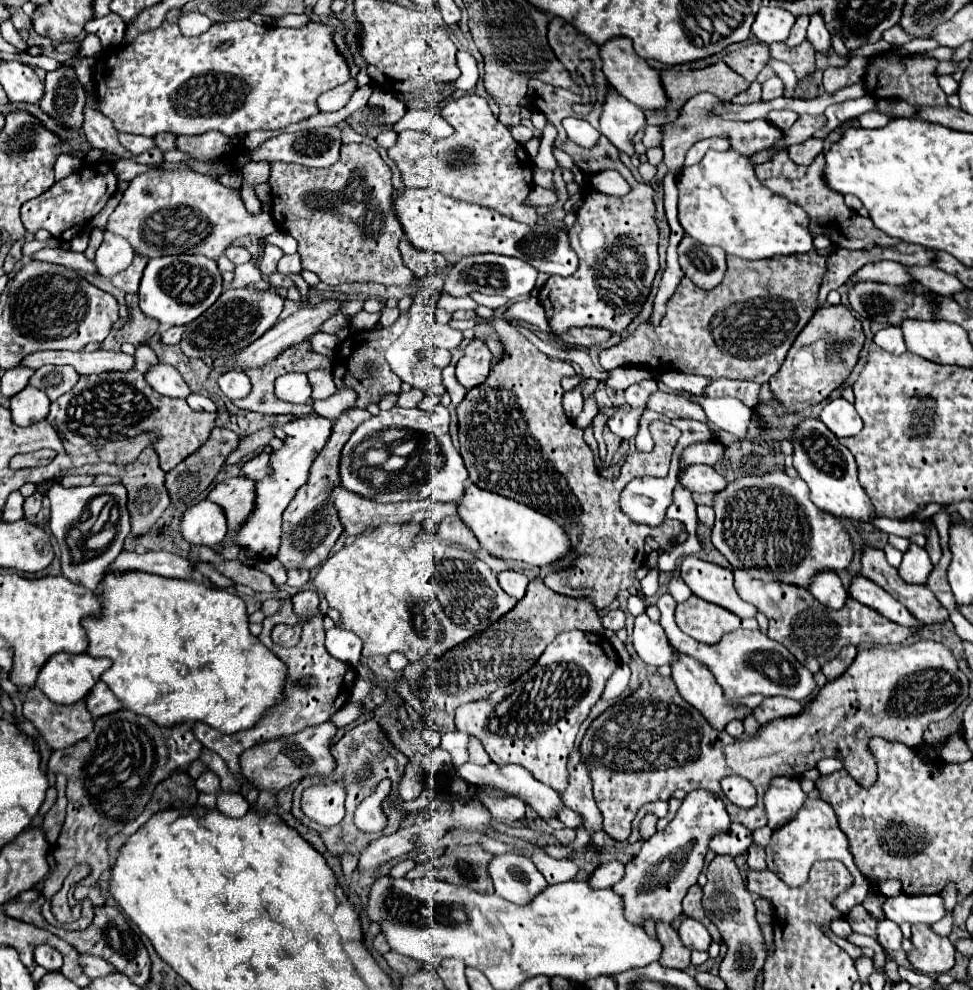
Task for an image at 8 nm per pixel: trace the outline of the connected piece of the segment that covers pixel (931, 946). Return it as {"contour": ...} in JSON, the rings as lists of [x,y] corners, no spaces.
{"contour":[[[912,925],[912,943],[912,951],[906,955],[917,971],[941,974],[954,967],[954,945],[948,937],[934,933],[930,925]]]}

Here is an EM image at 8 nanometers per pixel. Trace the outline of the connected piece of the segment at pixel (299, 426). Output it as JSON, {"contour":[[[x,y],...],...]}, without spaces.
{"contour":[[[308,415],[294,419],[284,425],[284,433],[288,441],[284,441],[284,447],[270,453],[270,473],[256,481],[256,495],[254,495],[254,509],[248,515],[248,519],[242,523],[242,527],[230,537],[226,535],[224,541],[214,547],[216,553],[222,553],[226,547],[236,545],[240,549],[248,549],[258,557],[276,557],[280,549],[280,535],[282,535],[282,513],[296,495],[296,491],[308,481],[310,465],[318,457],[320,449],[324,449],[328,437],[330,437],[332,421],[320,415]]]}

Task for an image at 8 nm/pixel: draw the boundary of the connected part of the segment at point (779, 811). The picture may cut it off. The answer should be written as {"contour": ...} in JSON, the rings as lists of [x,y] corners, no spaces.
{"contour":[[[774,777],[764,795],[768,827],[774,831],[792,817],[796,817],[804,801],[806,801],[806,793],[800,789],[800,783],[796,779]]]}

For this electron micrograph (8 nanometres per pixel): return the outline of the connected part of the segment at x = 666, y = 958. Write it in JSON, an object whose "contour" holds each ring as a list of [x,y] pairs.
{"contour":[[[656,923],[656,933],[660,943],[664,945],[664,953],[660,957],[660,965],[670,969],[686,969],[690,965],[690,949],[680,941],[678,931],[670,923]]]}

